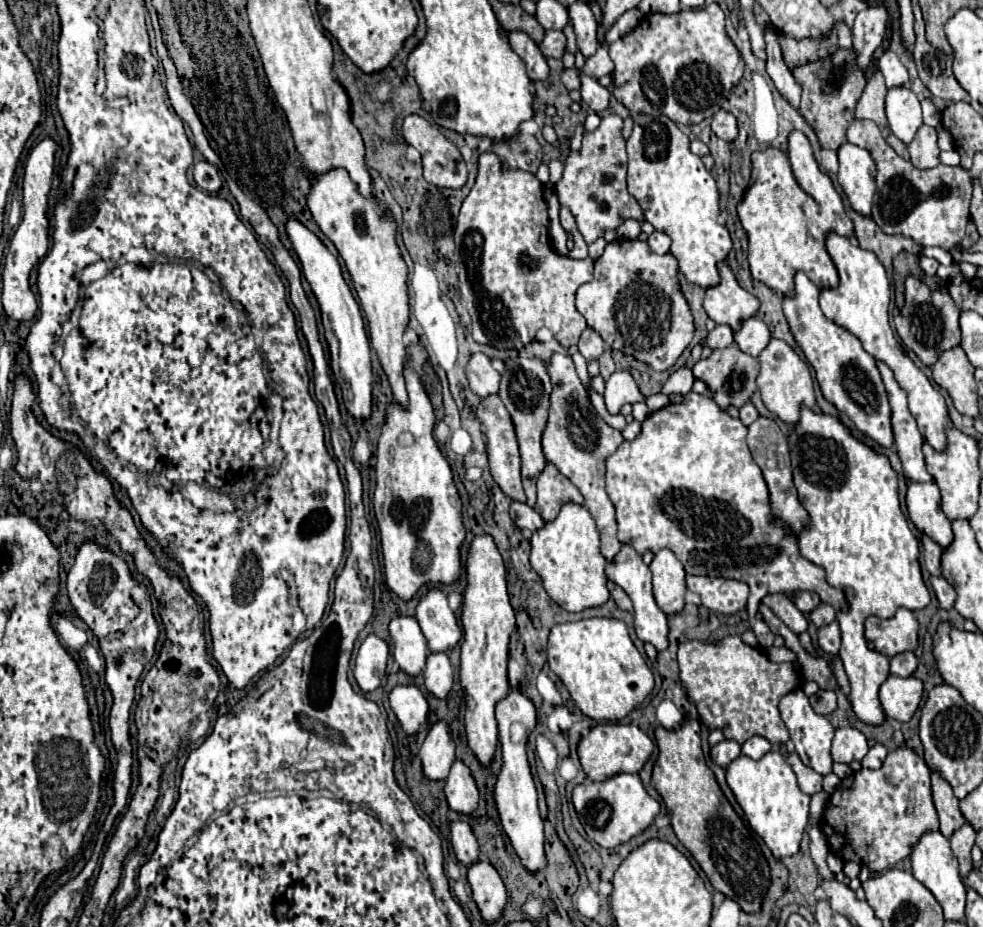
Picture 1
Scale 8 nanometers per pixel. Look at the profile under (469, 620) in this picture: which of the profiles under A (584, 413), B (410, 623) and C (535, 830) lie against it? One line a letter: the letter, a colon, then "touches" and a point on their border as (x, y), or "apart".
A: apart
B: apart
C: touches (495, 716)

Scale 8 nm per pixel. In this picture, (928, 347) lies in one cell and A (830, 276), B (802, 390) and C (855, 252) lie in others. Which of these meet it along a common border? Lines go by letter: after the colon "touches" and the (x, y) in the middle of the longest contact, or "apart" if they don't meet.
A: apart
B: apart
C: touches (899, 339)

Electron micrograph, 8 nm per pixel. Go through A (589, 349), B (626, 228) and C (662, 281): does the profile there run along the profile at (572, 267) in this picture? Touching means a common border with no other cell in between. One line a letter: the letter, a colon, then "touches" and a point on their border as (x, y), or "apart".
A: touches (580, 335)
B: apart
C: touches (575, 294)

